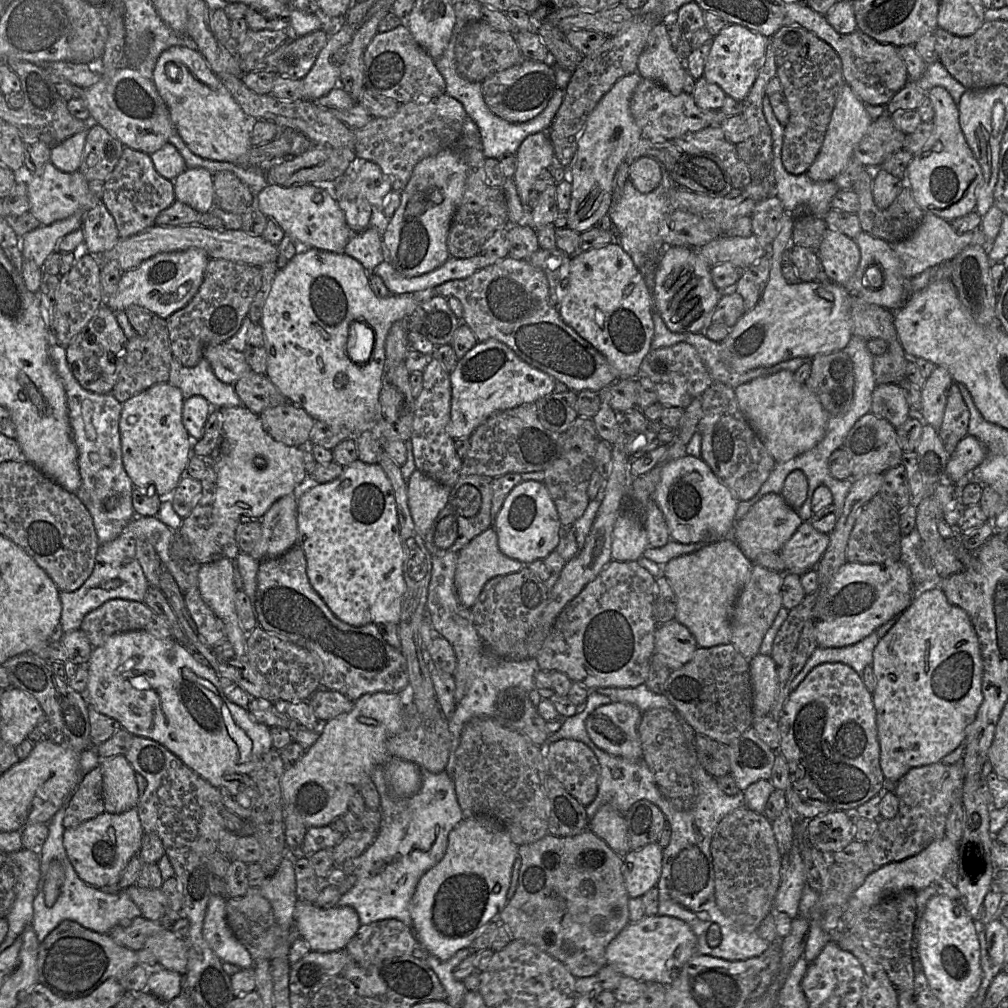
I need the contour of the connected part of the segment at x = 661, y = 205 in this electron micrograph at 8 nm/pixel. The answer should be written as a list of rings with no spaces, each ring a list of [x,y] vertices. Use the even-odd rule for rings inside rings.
[[[660,161],[658,163],[662,172],[662,180],[654,191],[643,194],[628,179],[625,182],[621,199],[617,203],[613,203],[612,200],[608,211],[614,226],[614,242],[620,244],[625,252],[630,255],[637,268],[644,266],[645,256],[655,256],[658,261],[667,247],[663,239],[668,233],[669,216],[675,211],[668,200],[668,192],[671,187],[677,184],[671,178],[665,165]]]

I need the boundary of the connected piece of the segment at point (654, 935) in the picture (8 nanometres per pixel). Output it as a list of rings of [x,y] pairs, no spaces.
[[[644,916],[638,922],[629,922],[608,944],[607,964],[623,976],[645,983],[659,982],[669,985],[687,961],[697,953],[697,937],[691,927],[681,919],[671,916]]]

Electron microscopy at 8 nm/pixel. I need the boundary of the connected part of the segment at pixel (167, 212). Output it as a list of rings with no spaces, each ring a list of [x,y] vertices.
[[[175,200],[171,206],[161,211],[155,220],[159,226],[185,226],[201,224],[206,227],[224,229],[221,219],[209,212],[201,213],[189,205]]]

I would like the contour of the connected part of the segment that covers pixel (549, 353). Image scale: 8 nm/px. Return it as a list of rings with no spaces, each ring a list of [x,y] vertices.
[[[507,256],[488,267],[480,268],[465,279],[447,281],[436,286],[434,290],[437,295],[445,298],[453,296],[460,301],[463,308],[462,322],[473,331],[478,342],[494,338],[504,343],[524,362],[565,384],[568,390],[576,393],[583,390],[600,392],[619,379],[617,371],[604,355],[561,319],[558,307],[550,304],[549,285],[545,273],[527,260]]]

